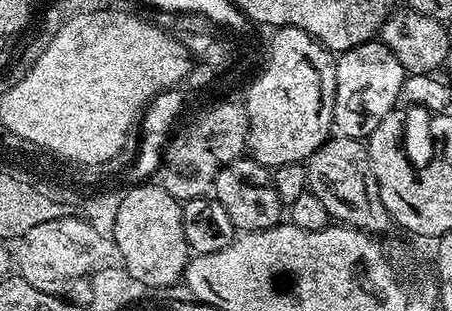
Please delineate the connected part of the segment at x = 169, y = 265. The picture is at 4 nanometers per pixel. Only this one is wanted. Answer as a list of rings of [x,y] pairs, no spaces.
[[[159,185],[147,186],[130,186],[122,198],[116,200],[111,238],[115,245],[119,245],[119,253],[123,253],[123,261],[135,281],[147,289],[180,284],[191,258],[187,237],[183,233],[182,204]]]

